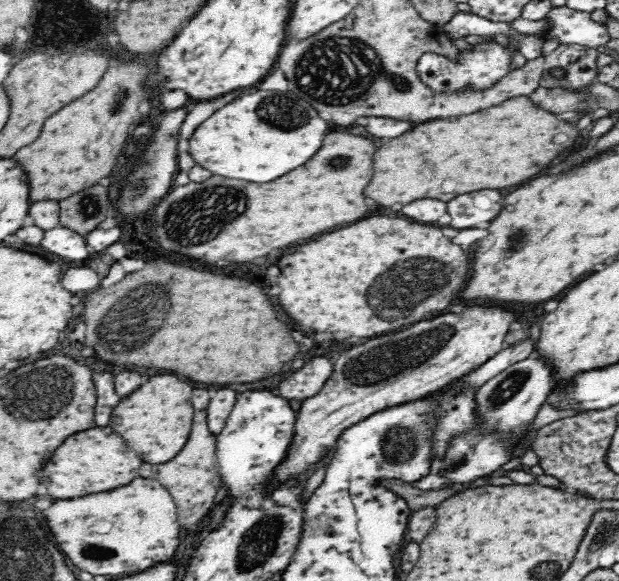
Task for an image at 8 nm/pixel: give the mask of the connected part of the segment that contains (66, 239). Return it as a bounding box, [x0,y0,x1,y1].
[42,227,88,261]

